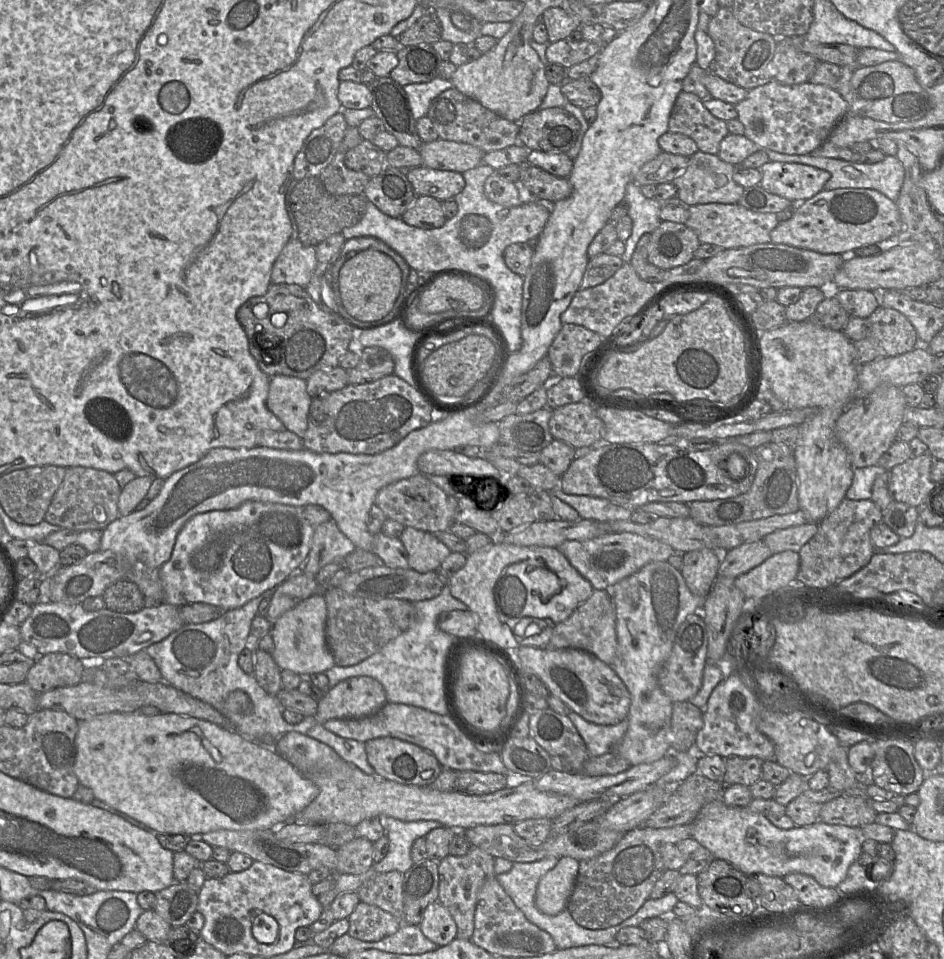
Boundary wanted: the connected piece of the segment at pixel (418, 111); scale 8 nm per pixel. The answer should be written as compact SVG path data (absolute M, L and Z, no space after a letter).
M436 77L425 83L411 83L403 86L412 114L416 120L428 114L431 101L443 91L453 88L450 80Z

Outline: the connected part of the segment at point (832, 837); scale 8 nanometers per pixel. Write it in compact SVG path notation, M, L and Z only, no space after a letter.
M721 799L704 805L691 822L692 838L707 848L715 859L725 860L747 876L765 874L783 878L787 874L801 873L813 877L821 886L837 888L845 879L849 867L862 854L859 830L843 825L830 825L817 821L814 824L784 830L774 826L763 814L748 807L729 807Z

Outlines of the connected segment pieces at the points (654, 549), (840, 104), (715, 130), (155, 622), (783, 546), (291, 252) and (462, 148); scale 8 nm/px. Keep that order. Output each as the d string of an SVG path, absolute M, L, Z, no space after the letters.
M629 532L609 533L589 540L565 541L557 548L570 564L591 583L594 590L606 590L646 564L655 561L666 562L671 555L677 553L666 543Z
M773 79L748 90L745 99L734 106L747 138L761 149L783 154L811 154L827 141L837 123L849 113L849 104L839 93L811 81L787 85Z
M681 91L671 111L668 129L695 141L699 151L718 154L720 142L729 134L726 122L713 116L695 94Z
M37 603L29 617L19 626L23 653L37 659L39 655L60 652L81 661L127 658L157 643L185 625L178 606L161 603L134 613L120 613L107 608L86 611L81 604Z
M806 523L789 527L766 535L763 542L771 550L772 554L777 554L786 550L798 553L818 532L818 529L818 523Z
M290 239L273 264L271 283L297 284L305 288L318 271L315 247Z
M440 138L432 142L422 143L418 150L422 166L459 173L464 173L481 164L486 153L467 143Z

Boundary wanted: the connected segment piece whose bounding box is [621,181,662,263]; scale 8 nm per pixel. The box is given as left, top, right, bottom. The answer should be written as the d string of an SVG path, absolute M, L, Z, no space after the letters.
M634 181L626 186L624 200L627 204L627 214L632 220L632 232L624 242L625 251L621 258L624 263L630 263L640 237L651 234L662 222L659 217L662 206L656 199L646 198Z

